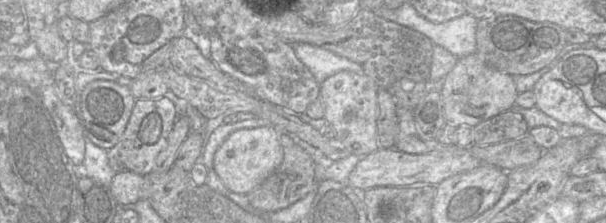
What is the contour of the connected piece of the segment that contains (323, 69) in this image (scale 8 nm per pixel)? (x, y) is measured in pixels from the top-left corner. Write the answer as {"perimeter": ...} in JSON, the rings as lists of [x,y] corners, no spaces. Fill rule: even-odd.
{"perimeter":[[[294,43],[291,45],[296,56],[309,69],[320,85],[328,77],[341,71],[364,74],[361,65],[324,48],[307,43]]]}

